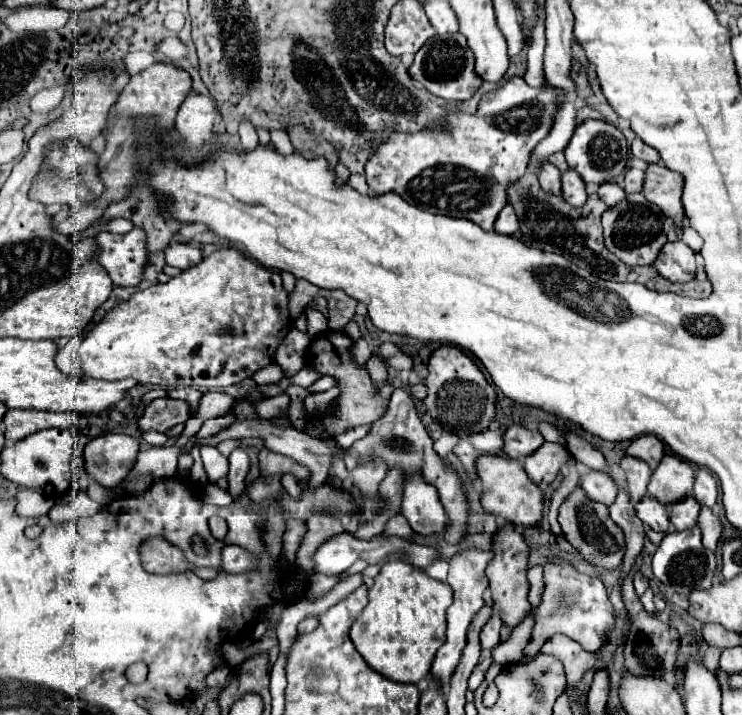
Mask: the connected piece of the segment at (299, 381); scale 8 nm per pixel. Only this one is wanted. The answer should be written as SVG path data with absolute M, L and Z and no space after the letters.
M305 365L298 373L296 373L290 379L284 377L278 385L282 387L282 389L286 389L288 385L297 385L300 387L308 388L312 385L316 380L318 380L322 375L315 371L312 367Z

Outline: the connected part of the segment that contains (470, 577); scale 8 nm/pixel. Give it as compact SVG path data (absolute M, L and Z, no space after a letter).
M466 549L466 551L458 551L448 563L450 563L450 571L448 571L448 585L454 589L454 603L450 605L448 609L448 629L446 629L446 641L444 645L438 649L436 653L436 659L432 663L432 677L438 679L440 683L448 685L458 661L460 661L460 655L462 655L462 649L466 645L466 631L468 631L468 625L472 623L474 615L484 607L484 591L488 587L488 579L486 579L486 567L488 563L492 561L492 551L482 551L482 549Z

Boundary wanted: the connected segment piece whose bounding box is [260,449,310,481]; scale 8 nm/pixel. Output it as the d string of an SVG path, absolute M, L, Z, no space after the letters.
M262 449L260 451L260 471L262 471L262 477L272 477L272 475L294 475L298 481L300 479L306 479L310 477L310 471L282 455L276 455L268 449Z

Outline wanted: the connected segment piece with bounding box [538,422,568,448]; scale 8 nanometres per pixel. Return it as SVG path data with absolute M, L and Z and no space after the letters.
M539 422L538 428L545 441L559 443L563 447L568 448L565 439L554 425L547 422Z

